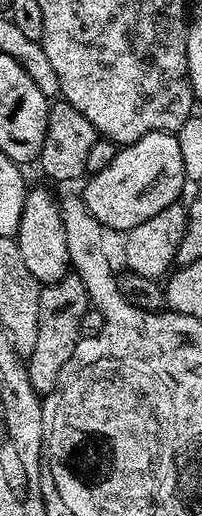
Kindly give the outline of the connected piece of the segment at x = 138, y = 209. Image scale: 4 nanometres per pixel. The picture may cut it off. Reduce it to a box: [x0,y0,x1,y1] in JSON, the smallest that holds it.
[81,130,185,232]

